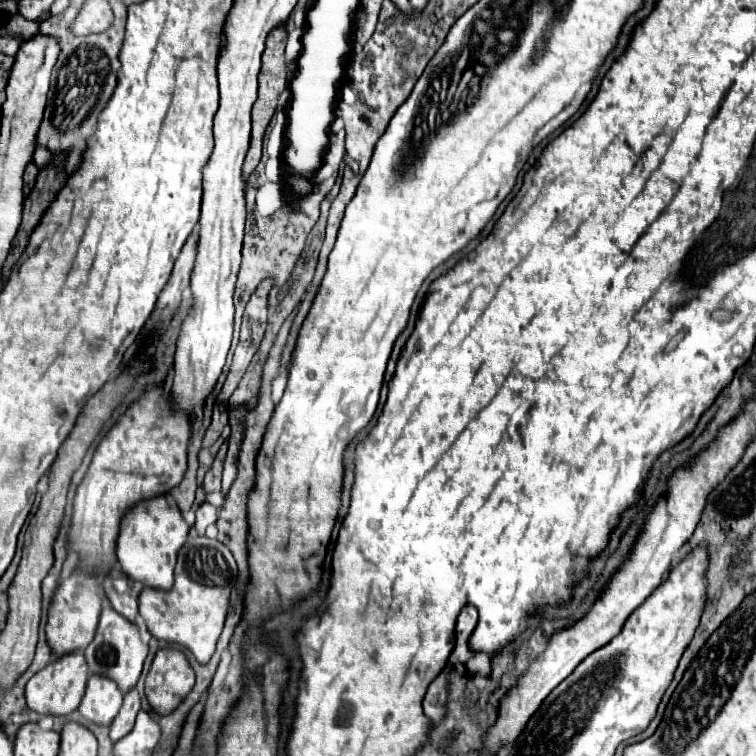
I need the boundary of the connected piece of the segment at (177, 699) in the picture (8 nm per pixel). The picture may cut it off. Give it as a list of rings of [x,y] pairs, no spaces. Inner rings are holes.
[[[159,649],[145,679],[145,695],[155,715],[169,715],[195,685],[187,657],[177,649]]]

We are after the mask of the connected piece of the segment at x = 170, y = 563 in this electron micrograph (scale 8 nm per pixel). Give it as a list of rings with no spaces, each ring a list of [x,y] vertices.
[[[165,495],[137,503],[121,523],[117,537],[117,559],[121,569],[135,581],[147,587],[169,591],[173,587],[173,569],[177,563],[177,551],[187,541],[189,527],[175,503],[169,503]]]

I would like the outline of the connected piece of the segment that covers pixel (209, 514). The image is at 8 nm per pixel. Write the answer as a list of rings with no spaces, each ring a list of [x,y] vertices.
[[[203,503],[199,509],[197,509],[197,521],[195,521],[195,531],[199,535],[205,535],[205,529],[209,525],[213,525],[217,521],[217,511],[211,503]]]

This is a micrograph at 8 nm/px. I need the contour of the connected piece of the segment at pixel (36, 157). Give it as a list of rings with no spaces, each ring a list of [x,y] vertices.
[[[37,147],[35,153],[33,153],[33,163],[43,169],[43,167],[49,167],[51,161],[55,161],[55,155],[51,151],[47,151],[45,147]]]

